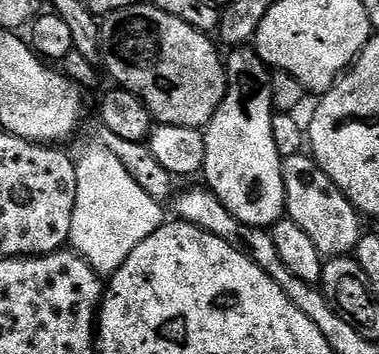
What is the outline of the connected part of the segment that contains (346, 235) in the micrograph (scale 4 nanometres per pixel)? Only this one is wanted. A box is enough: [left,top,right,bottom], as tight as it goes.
[283,155,362,256]

